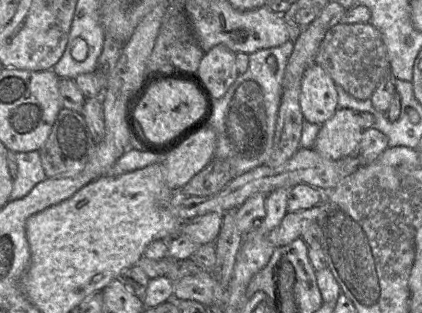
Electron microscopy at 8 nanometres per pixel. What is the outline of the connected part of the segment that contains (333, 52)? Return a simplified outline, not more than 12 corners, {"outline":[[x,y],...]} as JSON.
{"outline":[[339,23],[315,55],[334,83],[369,99],[391,72],[371,23]]}

